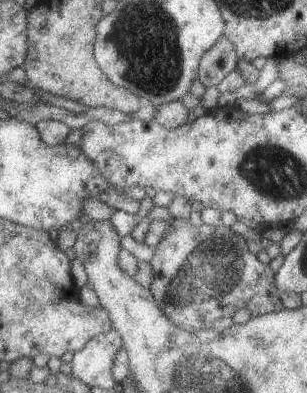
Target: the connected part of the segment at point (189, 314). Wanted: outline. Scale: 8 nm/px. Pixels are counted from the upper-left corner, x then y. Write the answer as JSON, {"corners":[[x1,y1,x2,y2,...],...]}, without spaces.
{"corners":[[172,217,171,222,174,224,174,230,171,231,164,239,163,242,157,247,155,257,151,261,154,270,154,282,151,286,151,290,156,294,157,300,161,303,164,311,184,329,193,331,196,333,200,330,207,330,215,328,214,324,220,321,223,317,230,319,234,312,240,308,246,308,251,311,251,316,264,315,265,313,279,312,284,308,283,298,281,298,281,292,278,286,275,286,275,276,273,276,273,270,269,268,268,264,263,264,257,260,255,254,249,252,247,244,245,244,245,238,241,235,234,233,230,228,224,225,215,227,209,224,203,224,201,226,193,226,190,220,187,219,175,219]]}

